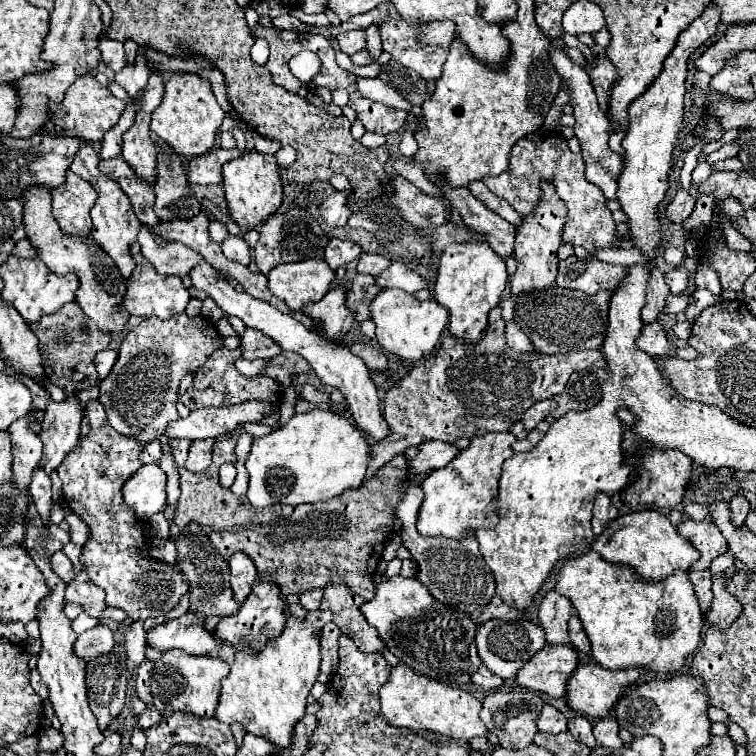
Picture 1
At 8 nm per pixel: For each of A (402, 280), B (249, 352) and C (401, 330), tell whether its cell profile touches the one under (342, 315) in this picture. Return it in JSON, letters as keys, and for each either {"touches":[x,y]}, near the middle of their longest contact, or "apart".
{"A":"apart","B":"apart","C":"apart"}

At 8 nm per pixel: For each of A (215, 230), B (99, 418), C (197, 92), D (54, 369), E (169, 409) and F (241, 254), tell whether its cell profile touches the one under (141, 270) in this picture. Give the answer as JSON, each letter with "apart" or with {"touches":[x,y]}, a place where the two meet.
{"A":"apart","B":"apart","C":"apart","D":"apart","E":{"touches":[164,319]},"F":"apart"}

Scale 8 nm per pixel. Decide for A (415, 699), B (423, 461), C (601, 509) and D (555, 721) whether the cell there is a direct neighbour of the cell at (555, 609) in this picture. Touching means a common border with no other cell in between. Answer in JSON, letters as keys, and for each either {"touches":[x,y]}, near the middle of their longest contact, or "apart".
{"A":"apart","B":"apart","C":"apart","D":"apart"}

